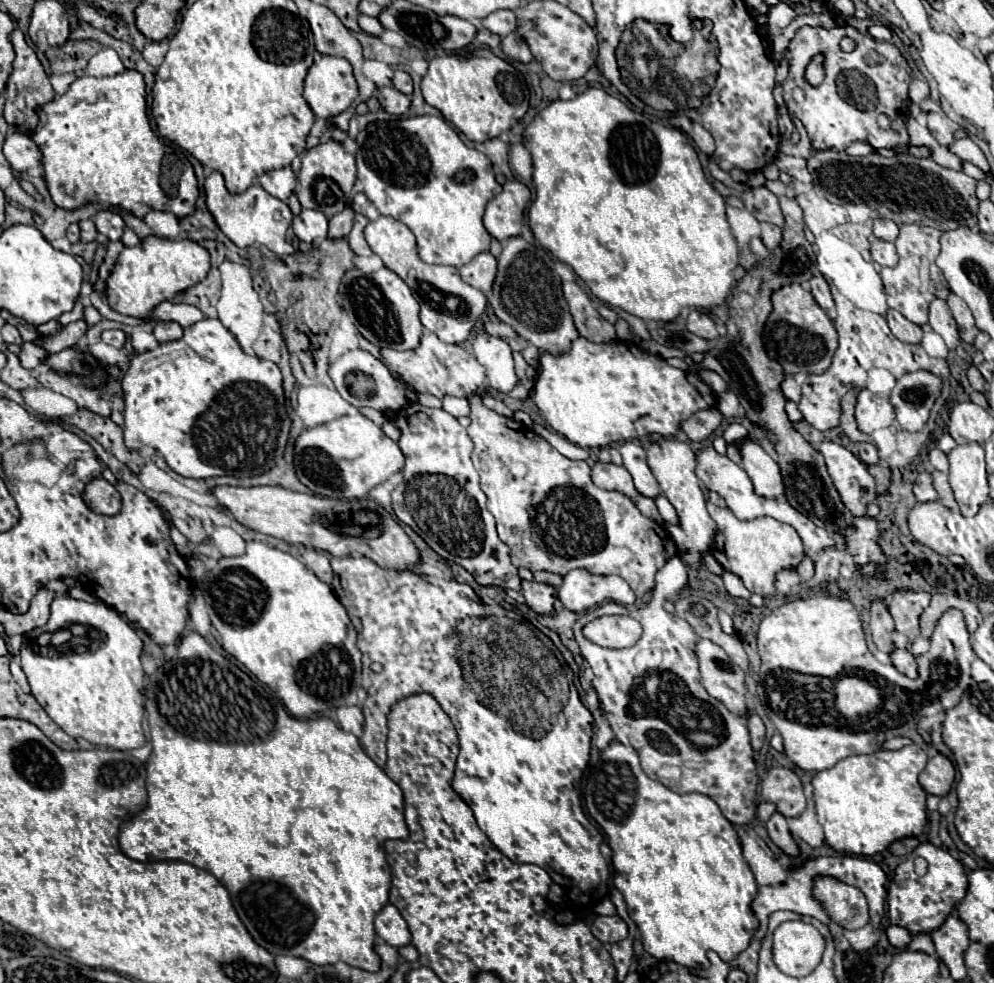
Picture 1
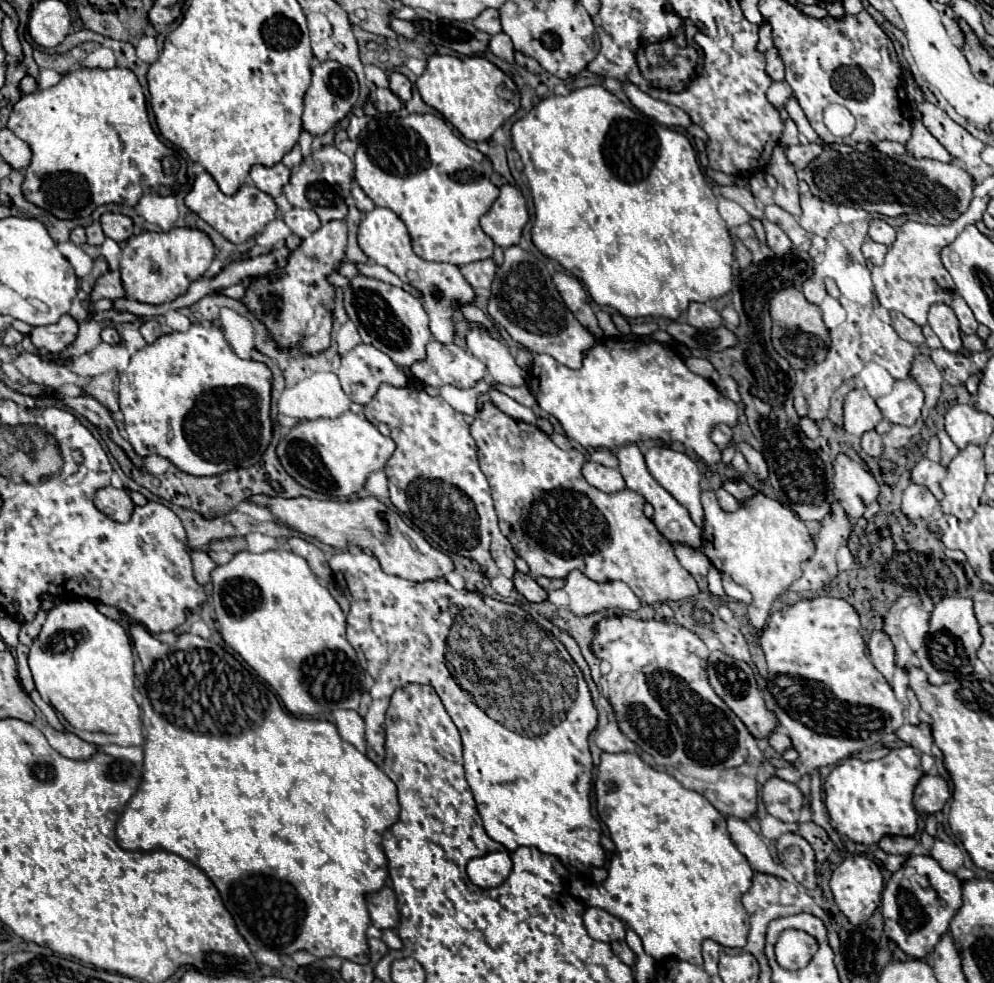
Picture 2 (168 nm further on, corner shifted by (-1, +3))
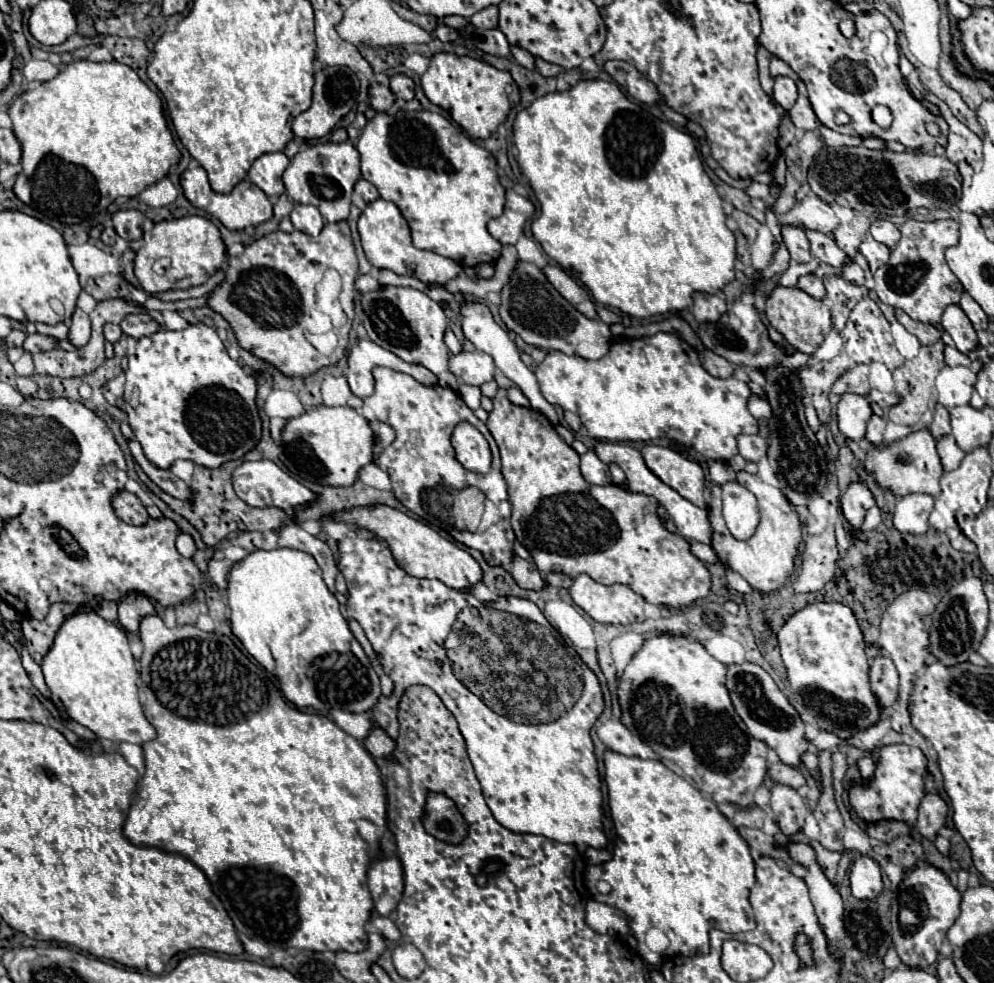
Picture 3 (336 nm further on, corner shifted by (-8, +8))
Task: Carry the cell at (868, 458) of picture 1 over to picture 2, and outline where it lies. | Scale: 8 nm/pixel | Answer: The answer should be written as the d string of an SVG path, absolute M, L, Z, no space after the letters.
M867 431L861 437L861 447L867 455L871 457L879 457L883 453L883 443L881 443L881 435L877 431Z

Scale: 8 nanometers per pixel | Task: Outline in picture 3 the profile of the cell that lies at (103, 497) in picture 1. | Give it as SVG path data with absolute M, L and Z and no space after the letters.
M128 490L118 492L112 500L112 506L114 506L116 514L132 526L142 526L148 522L148 512L146 512L144 504L140 502L140 498L136 494L132 494Z

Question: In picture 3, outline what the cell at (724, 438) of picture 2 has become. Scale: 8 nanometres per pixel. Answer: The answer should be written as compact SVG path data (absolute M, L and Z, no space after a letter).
M738 436L738 450L740 450L740 456L744 460L750 460L750 462L760 462L760 458L766 456L766 450L768 450L768 444L762 436Z

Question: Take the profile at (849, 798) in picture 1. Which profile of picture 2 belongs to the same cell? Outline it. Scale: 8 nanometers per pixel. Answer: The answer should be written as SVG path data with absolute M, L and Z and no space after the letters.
M911 745L893 749L889 751L889 755L877 761L861 761L857 757L843 759L837 767L833 767L823 787L825 789L825 811L829 819L835 823L835 831L841 837L853 843L861 843L861 845L875 845L885 835L915 835L919 813L913 805L913 789L921 775L923 775L921 751Z

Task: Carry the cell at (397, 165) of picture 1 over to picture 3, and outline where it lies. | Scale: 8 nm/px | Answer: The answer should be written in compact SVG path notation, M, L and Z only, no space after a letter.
M428 110L398 112L394 116L380 112L362 128L356 150L362 160L362 178L378 188L380 198L398 206L410 226L416 248L452 258L460 266L494 264L494 260L498 260L502 244L492 238L486 228L488 220L498 218L504 210L504 188L498 182L498 164L494 156L474 144L462 128L454 126L446 116Z

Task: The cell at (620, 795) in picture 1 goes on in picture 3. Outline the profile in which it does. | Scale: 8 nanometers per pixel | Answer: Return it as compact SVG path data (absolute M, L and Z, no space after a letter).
M612 750L604 752L604 766L606 766L606 788L608 788L608 804L610 814L616 828L616 841L613 857L600 868L592 868L594 880L604 880L612 886L610 896L602 896L600 892L594 894L598 902L610 904L620 908L630 926L630 934L638 942L638 952L650 966L660 964L660 954L652 952L646 942L644 934L648 928L660 928L668 940L670 948L668 954L684 954L694 956L698 952L708 952L708 932L718 928L722 932L746 932L754 930L754 912L748 902L750 888L754 886L754 860L750 856L748 844L738 834L738 830L724 818L718 806L704 798L692 784L684 778L668 770L662 762L630 758L616 754Z

